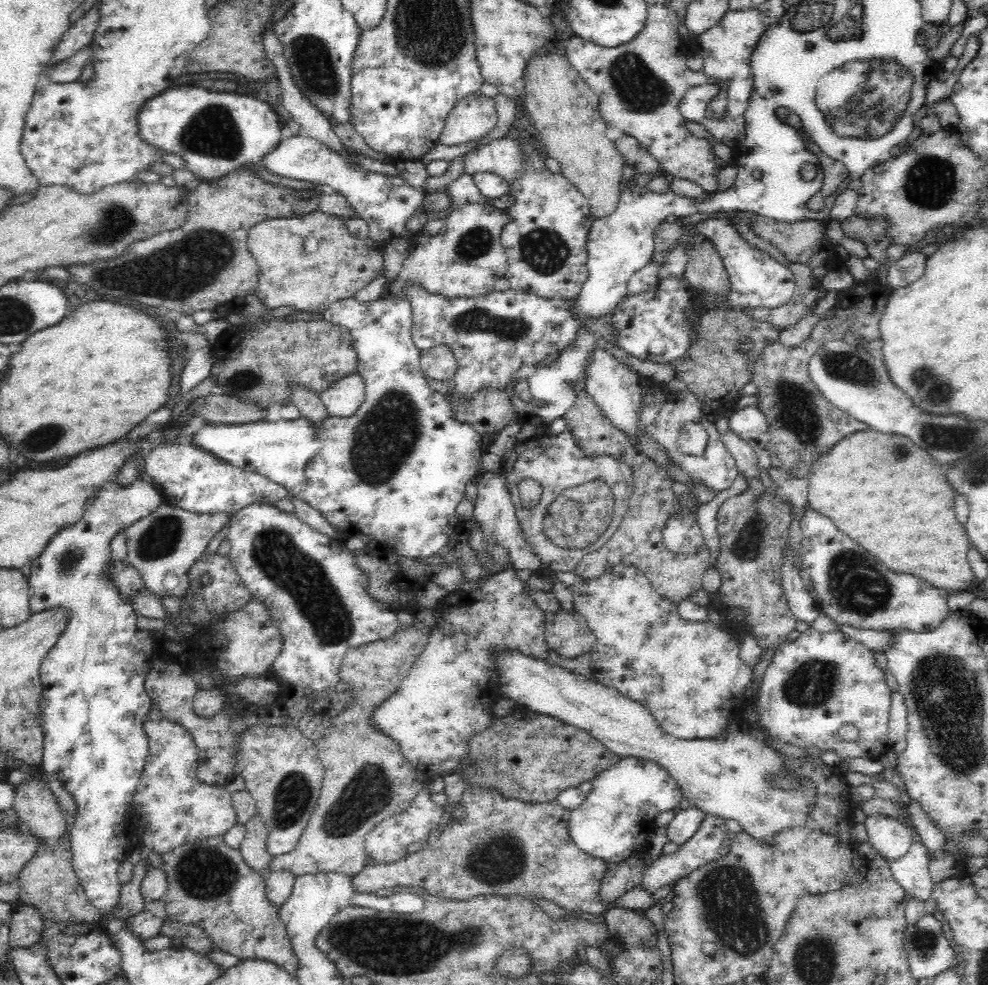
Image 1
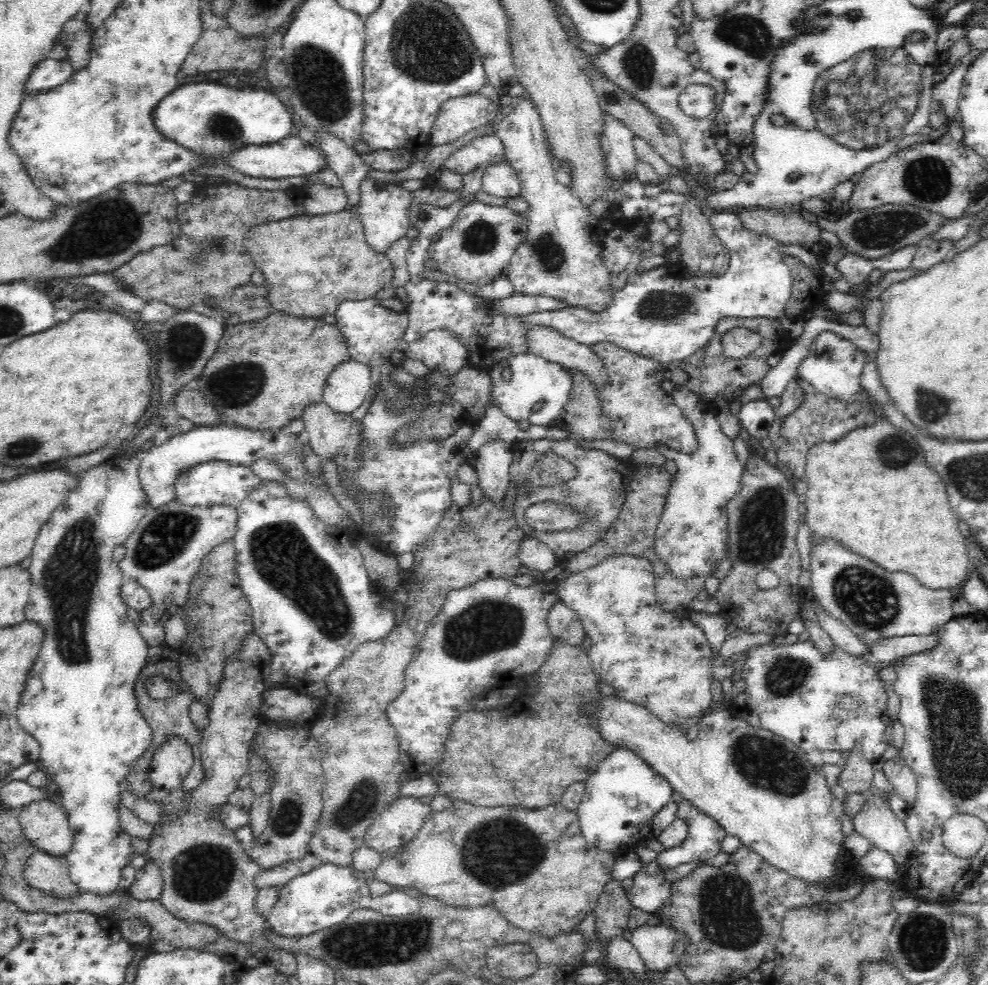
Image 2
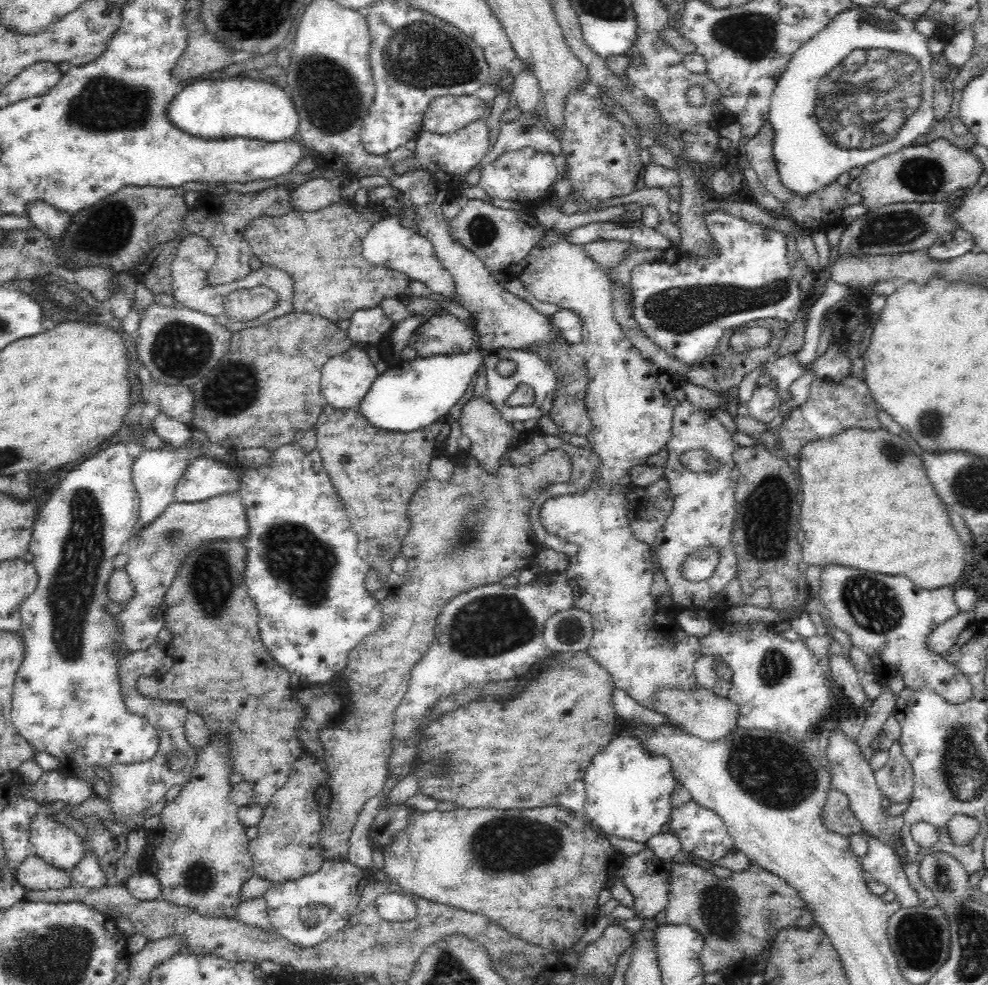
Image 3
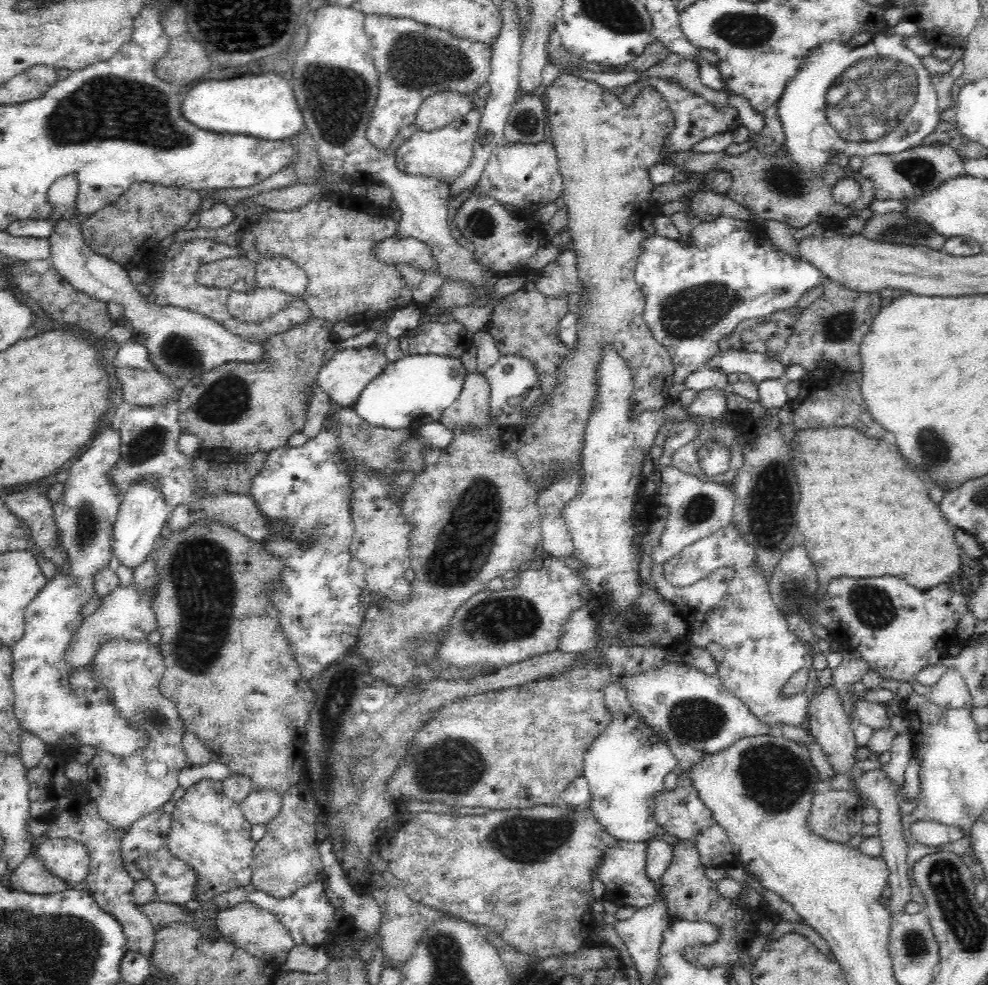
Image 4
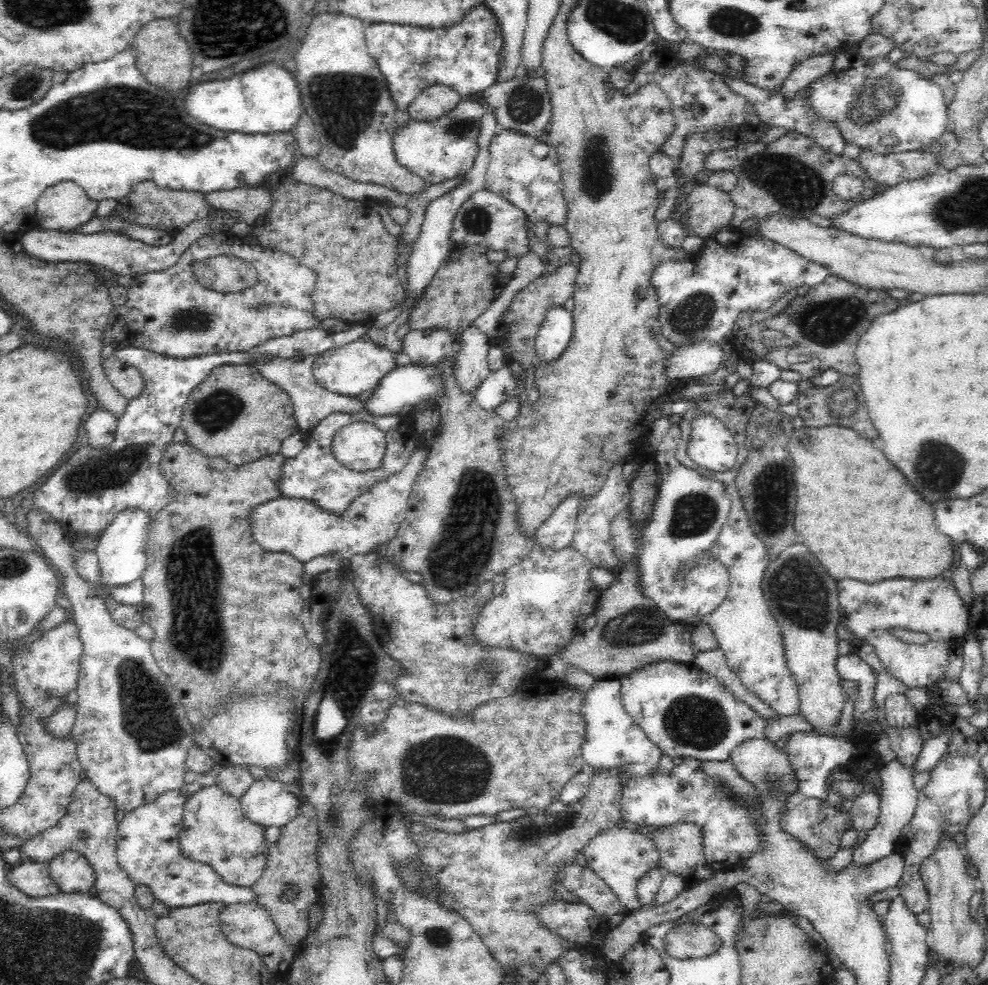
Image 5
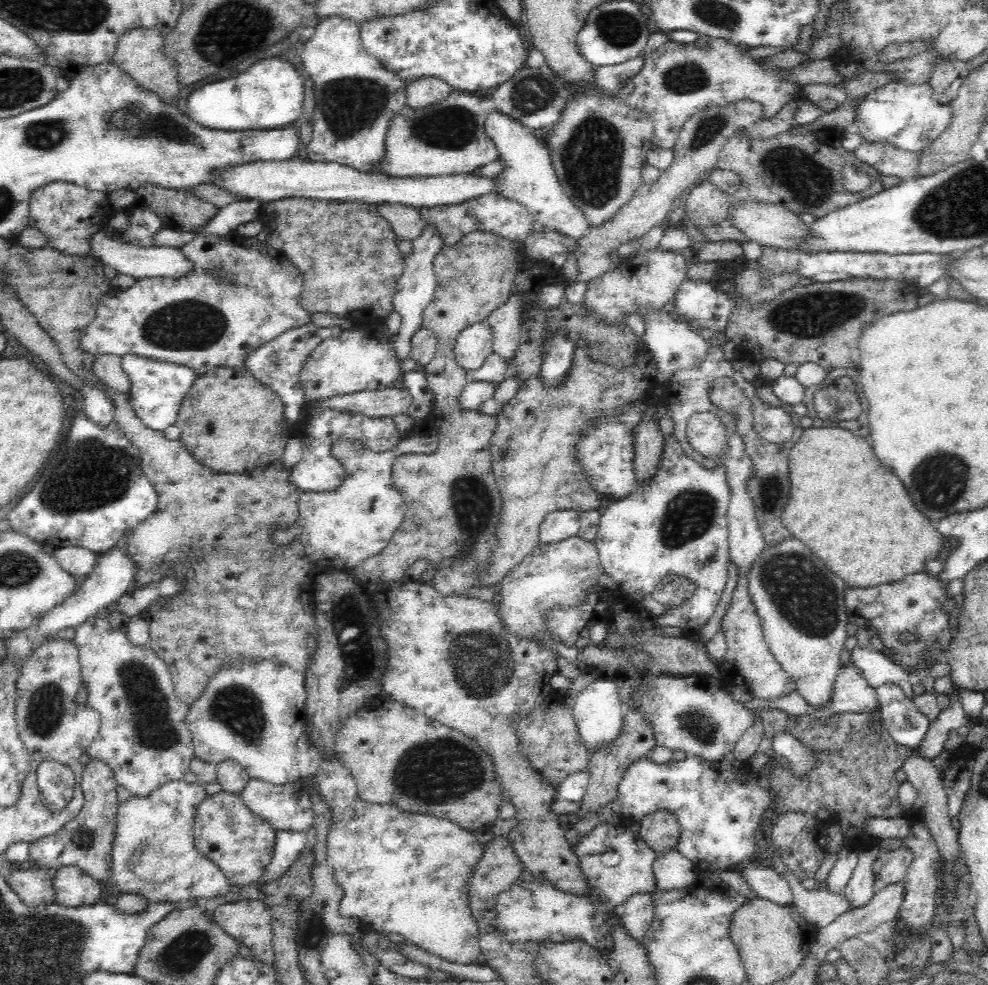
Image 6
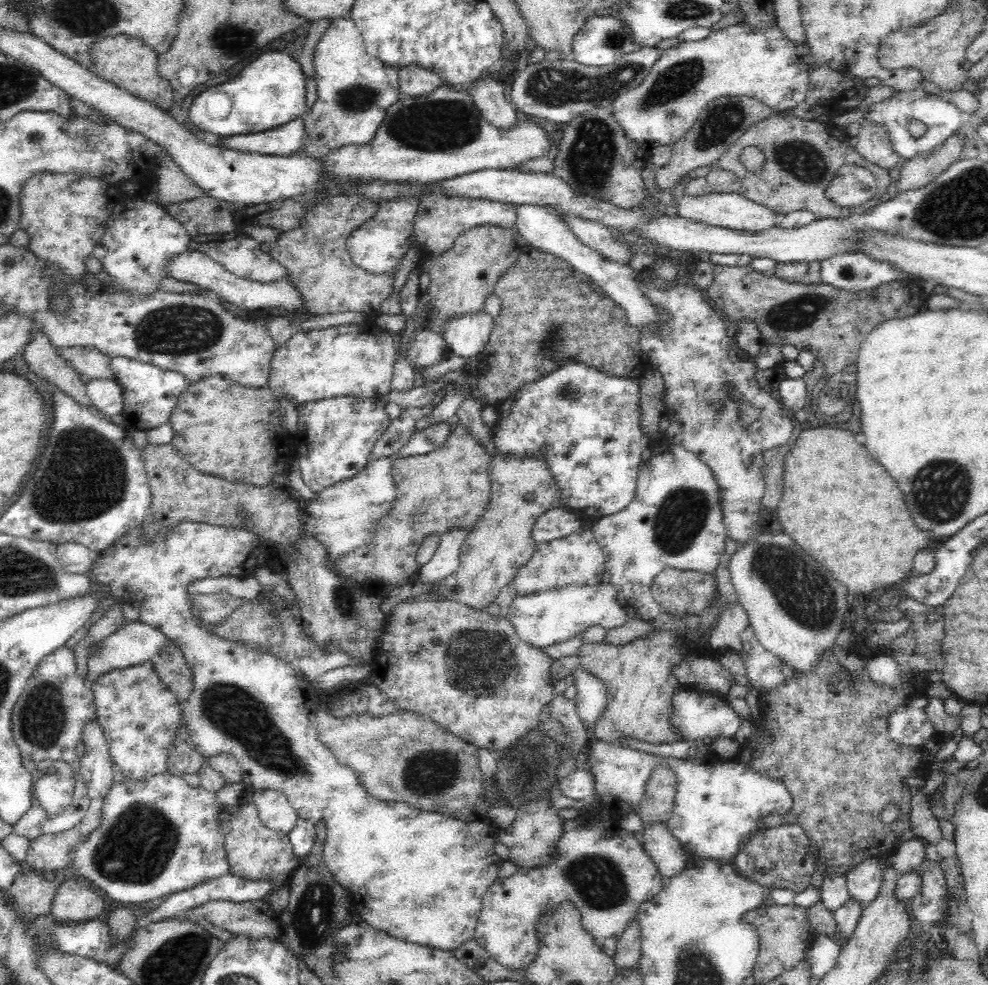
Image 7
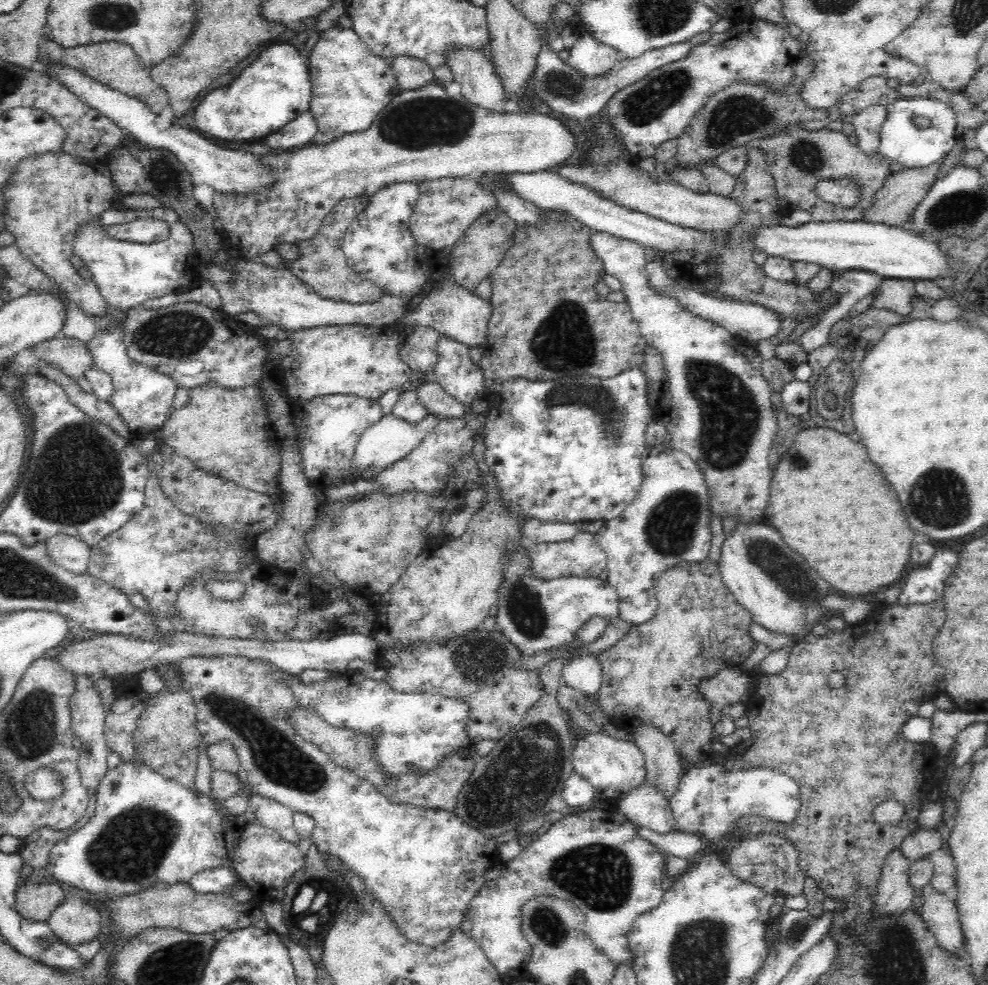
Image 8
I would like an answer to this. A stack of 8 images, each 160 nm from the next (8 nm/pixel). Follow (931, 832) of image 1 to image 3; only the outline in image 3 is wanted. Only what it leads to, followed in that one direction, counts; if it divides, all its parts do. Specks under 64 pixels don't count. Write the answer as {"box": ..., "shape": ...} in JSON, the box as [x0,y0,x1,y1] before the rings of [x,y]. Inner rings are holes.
{"box":[875,739,913,804],"shape":[[[899,739],[889,748],[887,763],[875,772],[875,779],[883,797],[893,804],[909,802],[913,796],[913,768],[904,756]]]}

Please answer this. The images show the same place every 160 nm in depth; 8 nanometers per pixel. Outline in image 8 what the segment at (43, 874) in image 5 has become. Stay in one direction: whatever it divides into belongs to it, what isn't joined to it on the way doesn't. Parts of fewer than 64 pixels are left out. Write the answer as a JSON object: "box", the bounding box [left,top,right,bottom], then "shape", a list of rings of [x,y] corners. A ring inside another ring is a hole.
{"box":[16,882,64,921],"shape":[[[24,882],[16,889],[16,908],[29,921],[47,921],[52,910],[64,900],[61,884],[57,882]]]}

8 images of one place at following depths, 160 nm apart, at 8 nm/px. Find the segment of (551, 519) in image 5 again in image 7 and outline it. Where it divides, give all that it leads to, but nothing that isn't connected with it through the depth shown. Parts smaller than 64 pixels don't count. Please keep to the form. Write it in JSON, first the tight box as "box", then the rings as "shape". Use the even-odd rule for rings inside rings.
{"box":[532,508,581,543],"shape":[[[567,508],[547,510],[541,514],[532,529],[536,543],[554,541],[572,534],[581,526],[581,519]]]}

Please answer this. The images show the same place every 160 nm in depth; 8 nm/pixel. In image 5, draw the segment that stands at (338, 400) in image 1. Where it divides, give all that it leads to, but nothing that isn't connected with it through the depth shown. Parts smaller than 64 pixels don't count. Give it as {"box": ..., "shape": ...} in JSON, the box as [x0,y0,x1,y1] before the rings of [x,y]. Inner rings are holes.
{"box":[313,335,395,397],"shape":[[[367,335],[340,348],[329,348],[313,362],[313,376],[318,386],[345,397],[364,397],[375,388],[384,374],[394,369],[395,355],[382,345],[376,345]]]}

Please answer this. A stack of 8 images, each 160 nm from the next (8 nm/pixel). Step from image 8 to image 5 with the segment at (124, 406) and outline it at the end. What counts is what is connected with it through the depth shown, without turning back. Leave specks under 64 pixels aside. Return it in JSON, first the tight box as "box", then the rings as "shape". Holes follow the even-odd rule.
{"box":[32,324,368,543],"shape":[[[353,324],[347,330],[334,333],[324,328],[316,327],[297,332],[292,336],[267,340],[259,347],[251,348],[244,352],[200,354],[184,359],[170,358],[136,346],[115,349],[114,355],[116,355],[118,360],[140,371],[145,384],[142,394],[129,400],[126,410],[117,419],[115,439],[111,446],[108,447],[108,450],[96,451],[90,446],[82,446],[82,450],[72,454],[72,458],[66,464],[62,464],[58,470],[54,470],[54,474],[32,494],[34,496],[33,508],[44,512],[51,520],[59,522],[65,538],[70,543],[74,541],[76,536],[100,536],[108,524],[114,520],[114,517],[119,514],[120,510],[140,509],[141,512],[157,513],[169,502],[172,502],[177,495],[177,493],[173,492],[168,479],[161,473],[162,455],[169,443],[173,442],[174,433],[180,427],[181,416],[184,412],[184,406],[187,404],[190,391],[196,388],[214,368],[223,364],[233,366],[242,364],[247,366],[246,362],[248,360],[256,360],[256,358],[281,356],[292,361],[296,354],[297,356],[304,356],[304,358],[308,355],[321,354],[329,348],[340,348],[345,344],[350,344],[350,342],[362,338],[362,336],[367,334],[368,329],[366,325]]]}

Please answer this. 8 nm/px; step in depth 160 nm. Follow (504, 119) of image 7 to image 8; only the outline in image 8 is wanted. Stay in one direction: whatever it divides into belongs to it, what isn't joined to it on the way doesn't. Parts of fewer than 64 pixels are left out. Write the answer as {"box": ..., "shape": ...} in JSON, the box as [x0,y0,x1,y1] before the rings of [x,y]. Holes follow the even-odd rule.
{"box":[445,47,508,113],"shape":[[[454,47],[445,56],[454,81],[461,84],[461,94],[468,102],[482,109],[508,113],[507,95],[487,50]]]}

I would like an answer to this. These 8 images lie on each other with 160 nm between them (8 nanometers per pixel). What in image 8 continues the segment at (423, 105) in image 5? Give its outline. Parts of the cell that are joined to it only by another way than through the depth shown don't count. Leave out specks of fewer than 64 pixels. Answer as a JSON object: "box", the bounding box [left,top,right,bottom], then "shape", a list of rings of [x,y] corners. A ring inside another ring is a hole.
{"box":[390,56,434,90],"shape":[[[409,56],[394,57],[390,60],[391,67],[400,90],[416,90],[434,82],[433,70],[426,61]]]}

